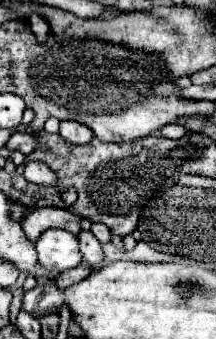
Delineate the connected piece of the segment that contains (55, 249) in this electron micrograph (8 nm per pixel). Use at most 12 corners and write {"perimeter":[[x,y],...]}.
{"perimeter":[[48,230],[36,242],[38,262],[52,272],[80,266],[78,238]]}

